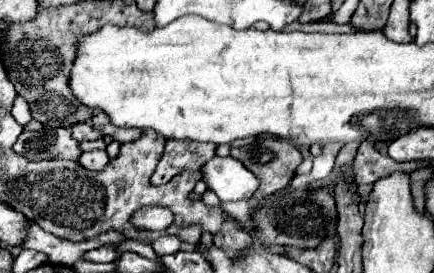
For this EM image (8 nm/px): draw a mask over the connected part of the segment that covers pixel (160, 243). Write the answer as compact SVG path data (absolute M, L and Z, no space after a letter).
M160 236L150 246L154 248L158 256L166 256L166 254L174 254L180 250L180 240L176 236Z

